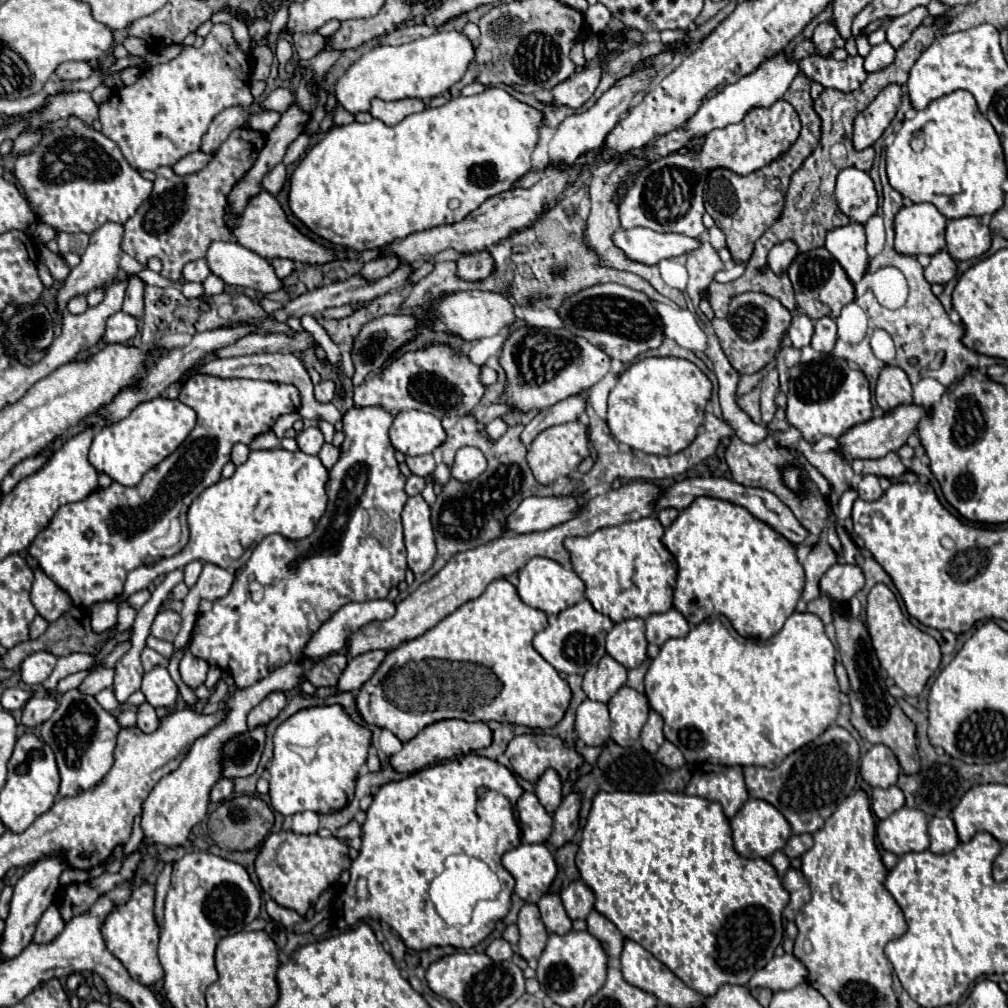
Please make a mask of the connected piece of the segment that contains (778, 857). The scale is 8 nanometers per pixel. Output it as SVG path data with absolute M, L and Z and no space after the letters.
M777 850L777 852L771 856L771 864L775 866L777 874L779 874L779 876L783 876L783 874L787 872L787 868L789 868L789 858L787 858L781 850Z

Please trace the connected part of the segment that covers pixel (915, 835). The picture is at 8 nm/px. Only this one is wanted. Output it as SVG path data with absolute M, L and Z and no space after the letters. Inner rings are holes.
M903 806L879 822L877 838L885 850L897 856L923 852L929 848L927 816L917 808Z

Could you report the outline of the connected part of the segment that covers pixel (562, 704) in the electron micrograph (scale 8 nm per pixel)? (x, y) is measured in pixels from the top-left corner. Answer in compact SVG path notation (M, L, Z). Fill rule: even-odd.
M505 578L493 580L479 598L465 602L429 632L389 650L371 680L357 692L357 710L367 724L391 730L401 742L409 742L425 726L447 718L465 722L497 720L541 730L553 728L561 722L569 706L571 690L557 670L537 656L537 650L531 644L533 636L545 626L547 616L541 610L523 604L511 582Z

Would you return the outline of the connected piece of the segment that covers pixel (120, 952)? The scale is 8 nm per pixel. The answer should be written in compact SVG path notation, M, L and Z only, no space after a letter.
M143 882L133 890L131 900L125 906L117 906L103 926L103 936L107 942L107 948L113 956L117 956L123 966L127 968L129 976L137 980L139 984L151 986L163 978L163 968L157 958L157 940L159 940L159 926L155 922L155 884Z

